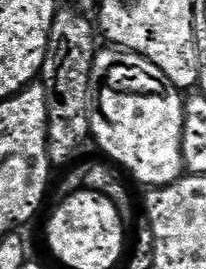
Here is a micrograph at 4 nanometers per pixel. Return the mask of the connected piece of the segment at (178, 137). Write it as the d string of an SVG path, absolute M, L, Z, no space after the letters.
M111 45L97 50L94 57L94 65L92 66L92 134L91 138L96 139L96 143L109 155L107 158L111 160L117 168L129 171L134 178L140 183L145 183L145 188L165 187L174 181L178 181L180 176L185 174L184 162L182 161L182 121L184 120L184 101L185 96L182 94L181 88L175 87L166 77L166 73L162 73L162 69L158 69L158 65L154 65L146 57L142 57L133 51L122 51L119 47Z

